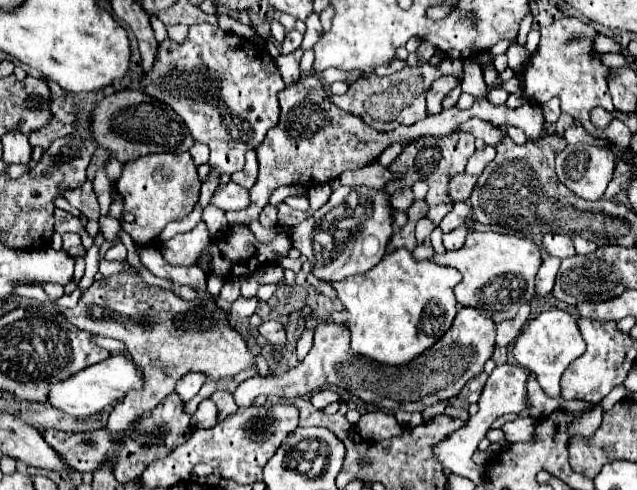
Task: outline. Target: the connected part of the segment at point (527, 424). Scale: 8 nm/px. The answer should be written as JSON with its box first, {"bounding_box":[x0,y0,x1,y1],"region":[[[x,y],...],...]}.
{"bounding_box":[502,418,538,444],"region":[[[516,418],[514,422],[506,422],[502,426],[504,432],[504,440],[514,444],[514,442],[526,442],[526,438],[530,438],[530,434],[534,434],[534,426],[538,424],[538,418]]]}

